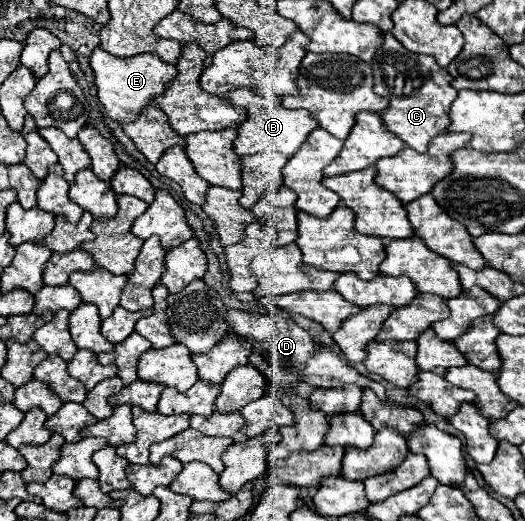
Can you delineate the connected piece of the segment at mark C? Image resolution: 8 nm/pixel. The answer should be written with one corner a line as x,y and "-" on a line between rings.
381,33
381,37
383,45
375,51
371,61
373,91
379,97
385,97
389,107
379,117
389,133
397,135
417,153
425,153
427,143
449,125
449,109
457,97
457,91
451,87
451,75
447,69
437,67
435,59
429,59
429,55
413,55
411,51
405,51
391,33

